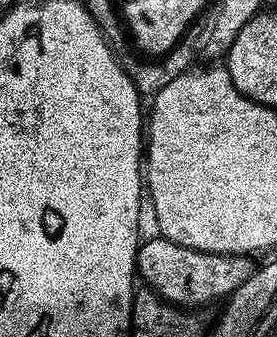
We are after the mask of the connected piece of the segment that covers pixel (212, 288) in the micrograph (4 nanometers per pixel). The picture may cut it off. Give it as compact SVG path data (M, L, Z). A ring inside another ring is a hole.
M162 237L144 238L139 245L135 258L135 270L138 278L143 279L148 288L153 289L164 303L170 303L178 309L199 309L210 303L218 304L226 300L254 273L257 266L254 258L246 255L218 255L194 251L185 245L177 245Z

